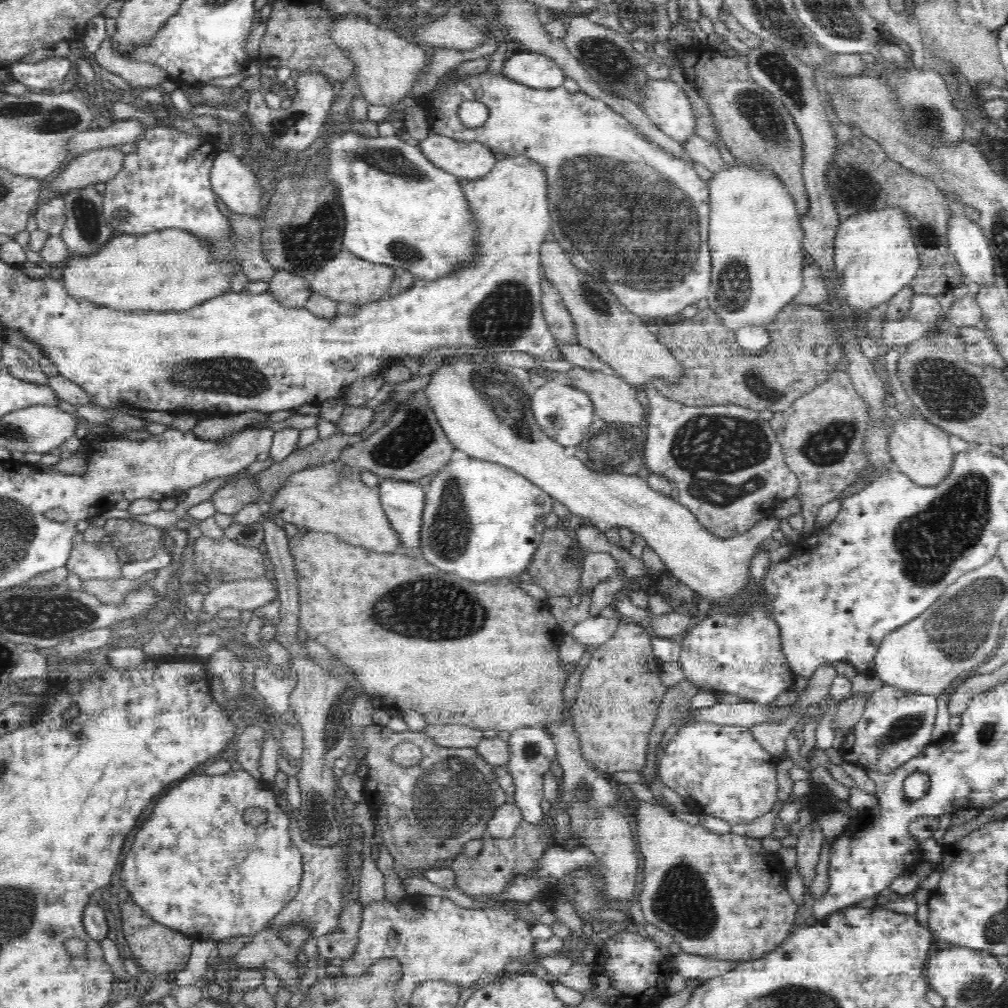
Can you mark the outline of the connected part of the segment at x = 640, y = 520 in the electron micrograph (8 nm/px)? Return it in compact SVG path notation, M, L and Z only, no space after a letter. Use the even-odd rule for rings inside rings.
M492 347L471 348L470 354L481 355L482 360L476 362L476 364L472 364L472 362L464 362L464 364L462 364L462 362L456 362L456 364L452 364L452 366L444 366L444 368L440 368L440 370L435 370L432 372L433 375L431 376L429 383L423 390L425 398L428 399L428 406L432 409L433 414L436 415L440 426L444 429L444 432L446 433L449 442L452 443L452 447L454 447L454 449L464 451L467 454L466 456L472 459L480 459L488 461L489 463L498 463L511 468L512 471L518 472L521 476L524 476L527 480L530 480L530 482L533 482L536 486L542 488L542 490L552 496L554 500L565 504L573 517L578 520L590 519L592 525L604 532L606 532L606 530L610 530L610 528L623 526L626 526L626 530L630 530L632 533L638 532L638 534L646 540L647 544L658 553L662 562L665 564L667 571L682 583L693 588L696 594L702 596L704 600L707 600L711 604L716 604L717 607L722 607L724 605L724 600L728 600L729 597L736 596L736 594L740 592L746 584L748 584L748 580L752 578L750 574L750 562L752 562L752 558L754 558L756 554L756 548L762 540L770 538L774 529L780 528L781 518L774 518L774 516L767 517L764 520L760 520L758 524L755 524L748 532L746 532L746 534L734 535L729 539L721 539L720 537L716 537L714 534L709 534L708 530L705 530L705 528L697 522L696 516L690 512L690 509L688 509L686 505L680 503L680 501L677 502L674 498L670 497L670 495L664 495L664 493L654 490L654 488L650 486L650 483L646 481L646 478L643 478L641 474L628 475L627 473L618 472L598 473L597 471L592 471L588 468L578 457L566 456L566 454L564 454L564 447L555 440L552 440L548 435L544 434L544 432L541 431L539 424L536 422L536 419L533 417L533 412L531 411L531 393L533 393L536 388L530 384L530 376L532 372L525 368L518 368L493 362L491 359L496 352Z

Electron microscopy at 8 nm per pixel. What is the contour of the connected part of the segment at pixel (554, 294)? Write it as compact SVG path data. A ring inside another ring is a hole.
M543 277L540 285L542 285L542 312L551 334L558 344L576 345L578 341L572 317L563 303L560 293L549 280Z

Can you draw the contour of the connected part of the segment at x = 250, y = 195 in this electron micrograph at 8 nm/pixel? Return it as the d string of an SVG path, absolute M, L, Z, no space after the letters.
M218 152L210 179L212 191L231 212L248 216L260 212L260 200L264 196L260 180L236 155Z

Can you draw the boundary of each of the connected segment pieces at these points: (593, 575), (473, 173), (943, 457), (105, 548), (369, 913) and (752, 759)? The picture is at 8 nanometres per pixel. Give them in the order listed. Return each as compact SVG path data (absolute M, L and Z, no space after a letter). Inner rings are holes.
M586 553L582 563L583 587L580 587L580 592L569 597L573 606L578 606L582 602L582 596L593 589L600 582L618 576L618 563L607 553Z
M429 134L418 147L438 168L470 181L486 176L496 162L494 152L482 141Z
M920 413L903 414L897 423L893 423L889 444L894 466L917 487L938 487L952 470L955 460L954 450L946 433L934 427Z
M101 540L98 543L88 543L86 541L77 542L73 545L71 555L65 564L69 574L75 574L80 580L118 580L122 578L122 565L116 558L116 551L108 546L107 542Z
M408 892L406 896L402 896L398 901L382 900L382 902L372 902L372 904L363 904L363 911L360 914L361 922L360 928L358 929L358 938L356 945L354 946L353 953L343 960L342 972L348 976L360 976L365 972L366 968L372 966L376 961L382 959L396 959L401 966L401 976L396 982L396 987L394 990L394 998L397 1004L409 1004L412 993L414 989L421 983L427 980L443 980L449 983L457 984L463 988L470 987L476 980L482 980L486 976L497 975L500 970L504 971L506 964L508 962L518 962L522 963L522 960L526 959L534 950L534 944L536 942L535 938L531 935L532 924L536 925L536 921L532 923L522 920L518 916L516 909L512 907L514 902L510 904L500 905L500 906L488 906L488 908L464 908L462 906L456 905L450 899L440 896L430 896L421 895L420 893L410 893Z
M708 722L680 727L666 746L658 767L663 784L675 790L684 803L702 814L718 817L731 826L750 822L771 812L777 804L777 766L749 728Z

